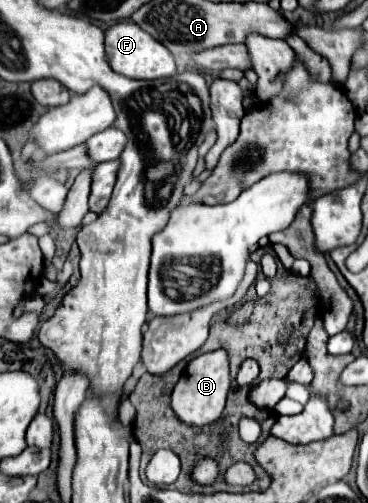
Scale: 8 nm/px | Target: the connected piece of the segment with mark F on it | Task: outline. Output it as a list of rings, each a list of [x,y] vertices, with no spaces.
[[[131,20],[117,22],[105,30],[105,60],[117,74],[135,80],[157,80],[175,74],[173,54]]]

